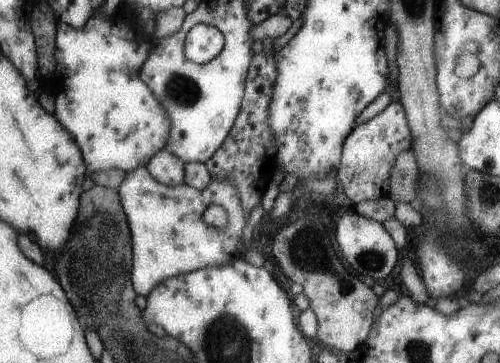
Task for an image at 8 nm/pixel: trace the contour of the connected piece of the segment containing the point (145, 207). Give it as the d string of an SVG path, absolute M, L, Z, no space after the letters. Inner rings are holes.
M144 166L138 167L136 171L127 171L126 179L117 192L132 231L132 241L136 243L136 275L132 275L132 279L136 279L137 295L148 295L168 277L187 274L210 265L226 265L243 257L244 253L238 249L250 213L244 211L240 193L232 183L216 181L212 177L210 185L202 191L190 187L186 182L168 187L156 180ZM210 205L220 205L226 209L228 225L224 229L204 223L202 215Z

